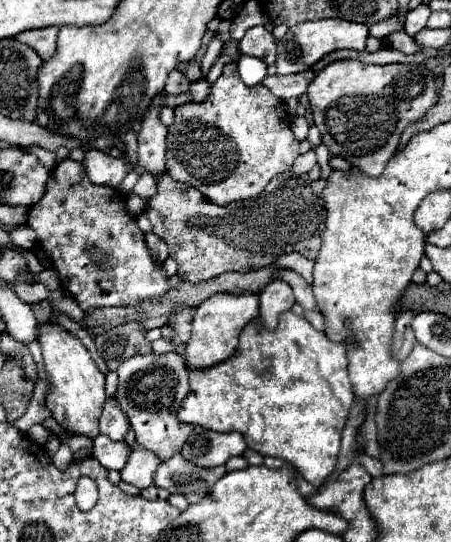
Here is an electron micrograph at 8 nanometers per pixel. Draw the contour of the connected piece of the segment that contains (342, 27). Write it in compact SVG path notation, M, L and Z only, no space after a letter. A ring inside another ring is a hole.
M322 19L322 21L302 21L300 25L294 25L288 29L288 33L278 41L278 59L276 59L276 73L288 75L288 73L300 73L312 67L316 61L320 61L326 53L332 53L336 49L356 49L362 51L366 47L368 27L362 23L346 21L346 19Z

